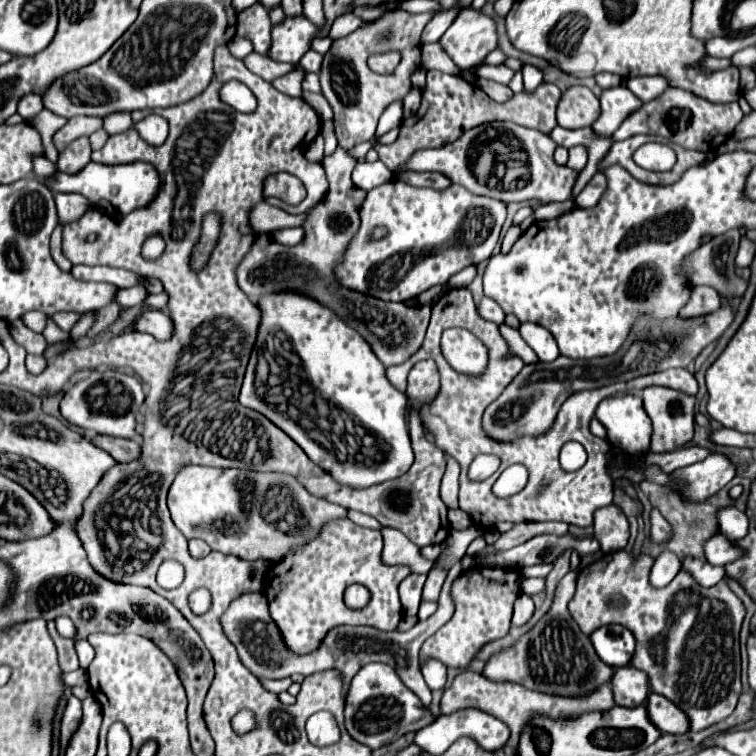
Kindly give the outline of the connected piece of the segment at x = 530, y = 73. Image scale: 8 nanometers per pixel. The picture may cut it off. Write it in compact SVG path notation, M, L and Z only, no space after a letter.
M530 64L522 66L522 76L524 76L524 90L526 92L534 92L542 82L542 72Z

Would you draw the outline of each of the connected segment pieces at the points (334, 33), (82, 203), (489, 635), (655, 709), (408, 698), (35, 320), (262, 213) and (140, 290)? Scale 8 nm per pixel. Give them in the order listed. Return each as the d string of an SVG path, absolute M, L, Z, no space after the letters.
M342 14L342 16L338 16L336 20L334 20L334 24L332 24L332 28L330 28L330 38L332 40L336 40L336 38L342 38L342 36L346 36L346 34L350 34L350 32L354 32L354 28L358 28L362 24L362 20L360 18L356 18L354 14Z
M54 194L54 200L56 200L60 224L68 224L68 222L78 220L90 208L90 202L78 194Z
M472 566L463 572L454 582L450 590L454 602L454 616L420 648L420 664L426 660L440 660L446 668L468 668L476 654L498 638L504 638L510 630L512 610L516 598L522 594L522 582L526 576L522 570L512 568L488 568L488 566Z
M650 694L648 712L650 720L654 720L654 724L666 734L686 734L690 730L690 720L686 714L660 694Z
M370 662L362 666L350 684L352 686L348 692L348 708L344 710L346 730L354 740L370 746L372 750L398 740L406 732L416 732L434 720L430 712L422 706L420 698L404 686L394 668L388 664Z
M28 312L22 320L24 320L24 324L35 333L42 333L46 326L46 318L47 315L42 312Z
M258 204L258 208L254 208L254 216L250 220L254 220L254 228L262 228L264 232L266 230L270 232L270 230L278 230L278 228L302 226L308 220L308 212L288 214L270 204Z
M134 286L134 288L126 288L126 290L120 290L118 292L118 304L120 306L142 306L144 300L148 298L148 290L144 286Z

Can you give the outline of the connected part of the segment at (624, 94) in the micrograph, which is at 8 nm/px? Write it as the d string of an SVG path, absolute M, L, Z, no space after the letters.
M626 86L604 90L602 96L600 96L602 114L594 122L594 132L608 136L610 131L616 131L628 117L628 112L634 112L642 104L644 102L634 92L630 92Z

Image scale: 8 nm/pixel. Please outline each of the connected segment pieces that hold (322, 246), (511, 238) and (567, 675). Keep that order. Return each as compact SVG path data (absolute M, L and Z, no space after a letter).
M340 146L334 154L322 160L330 190L326 200L310 210L310 220L304 224L306 238L298 246L288 248L268 242L266 236L262 236L262 244L254 244L250 256L246 256L246 260L238 266L238 286L256 302L266 294L278 292L298 292L320 302L336 316L342 316L342 320L346 320L346 324L370 344L372 352L384 366L396 366L406 362L422 346L430 320L430 306L384 302L362 292L348 290L336 280L334 270L342 264L346 248L360 228L360 208L366 200L366 190L356 188L352 182L356 162L358 160Z
M512 224L510 226L510 230L506 232L506 236L504 236L504 242L502 242L502 252L508 252L510 248L512 248L512 244L522 236L522 226L520 224Z
M576 570L568 572L556 588L556 598L550 612L510 650L504 650L488 660L488 664L484 666L484 676L488 680L522 684L534 692L550 696L590 696L600 686L610 684L614 668L598 658L590 636L586 636L578 628L578 624L574 624L566 608L566 604L574 596L576 578L578 578Z

